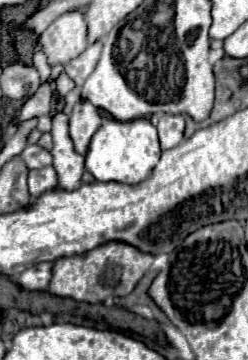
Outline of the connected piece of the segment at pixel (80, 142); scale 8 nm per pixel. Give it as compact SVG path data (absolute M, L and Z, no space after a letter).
M81 98L73 106L73 112L69 118L69 136L73 138L75 150L79 154L87 152L89 138L97 132L97 128L101 126L101 120L103 118L99 116L99 110L87 98Z

